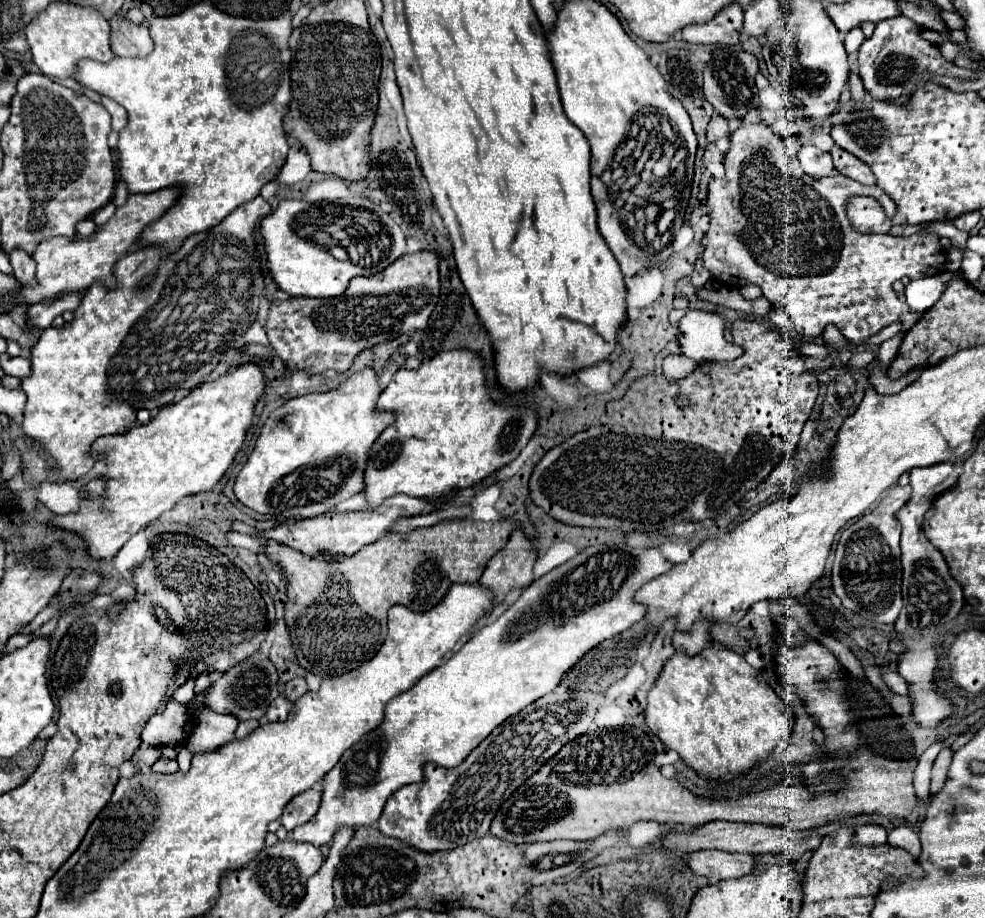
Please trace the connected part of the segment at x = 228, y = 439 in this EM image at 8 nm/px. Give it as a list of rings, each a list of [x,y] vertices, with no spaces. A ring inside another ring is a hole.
[[[240,364],[218,376],[216,380],[192,388],[190,394],[180,402],[172,402],[160,408],[156,418],[152,418],[148,424],[134,426],[126,434],[100,438],[94,444],[94,450],[104,452],[104,460],[108,462],[108,468],[102,472],[106,476],[106,492],[102,494],[102,498],[84,498],[78,514],[56,516],[54,526],[80,534],[86,540],[90,554],[96,558],[116,556],[118,550],[128,542],[128,538],[134,536],[144,524],[156,520],[162,512],[172,510],[174,504],[180,502],[184,496],[212,490],[220,482],[224,472],[234,462],[236,452],[244,444],[246,432],[254,418],[254,406],[264,394],[266,386],[268,380],[264,378],[264,372],[258,364]]]

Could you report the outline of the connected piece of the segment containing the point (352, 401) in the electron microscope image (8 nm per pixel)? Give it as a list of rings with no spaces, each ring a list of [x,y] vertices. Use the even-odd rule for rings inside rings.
[[[364,368],[360,372],[354,372],[350,378],[346,378],[338,388],[328,392],[312,392],[306,396],[290,398],[286,404],[276,408],[270,418],[266,420],[254,452],[250,454],[246,466],[240,470],[234,494],[236,498],[260,512],[270,516],[282,516],[282,518],[310,518],[328,512],[338,502],[362,492],[366,488],[364,484],[364,472],[366,462],[370,458],[370,450],[382,430],[390,424],[394,424],[396,414],[388,410],[378,410],[376,400],[380,398],[380,382],[374,368]]]

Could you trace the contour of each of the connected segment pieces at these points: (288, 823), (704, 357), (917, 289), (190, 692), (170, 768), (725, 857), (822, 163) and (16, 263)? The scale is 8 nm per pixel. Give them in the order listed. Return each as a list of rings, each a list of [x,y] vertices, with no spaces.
[[[306,790],[306,792],[294,796],[282,812],[282,818],[280,818],[282,826],[296,828],[298,824],[306,824],[318,812],[320,798],[322,798],[322,794],[318,790]]]
[[[690,310],[690,316],[684,318],[680,324],[682,338],[678,338],[680,350],[698,364],[708,360],[734,360],[742,354],[740,346],[724,342],[726,316],[722,312]]]
[[[940,272],[930,278],[922,280],[910,280],[906,284],[906,302],[912,312],[926,312],[944,292],[946,284],[954,276],[964,276],[962,272]]]
[[[188,678],[188,682],[174,692],[174,698],[182,704],[188,704],[194,698],[194,684],[196,684],[196,678]]]
[[[160,758],[160,760],[158,760],[151,769],[154,770],[154,772],[170,774],[170,772],[176,772],[176,770],[179,770],[179,767],[176,760],[170,760],[170,758]]]
[[[698,850],[688,854],[686,864],[698,876],[710,880],[728,880],[742,878],[754,870],[756,856],[740,852],[722,852],[722,850]]]
[[[804,144],[800,148],[798,160],[802,164],[802,170],[812,178],[824,178],[836,174],[836,168],[832,166],[832,156],[812,144]]]
[[[26,252],[10,254],[10,264],[14,268],[14,278],[24,286],[34,286],[36,280],[36,262],[26,256]]]

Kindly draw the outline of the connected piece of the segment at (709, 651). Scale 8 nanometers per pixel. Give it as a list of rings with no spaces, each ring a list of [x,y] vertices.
[[[704,648],[702,652],[688,656],[686,652],[676,652],[662,668],[652,690],[648,692],[648,706],[644,710],[648,728],[672,750],[676,750],[686,764],[690,764],[698,774],[710,780],[730,780],[756,762],[764,760],[770,750],[788,736],[794,726],[794,714],[784,704],[784,700],[764,682],[762,674],[752,668],[746,658],[730,648]]]

